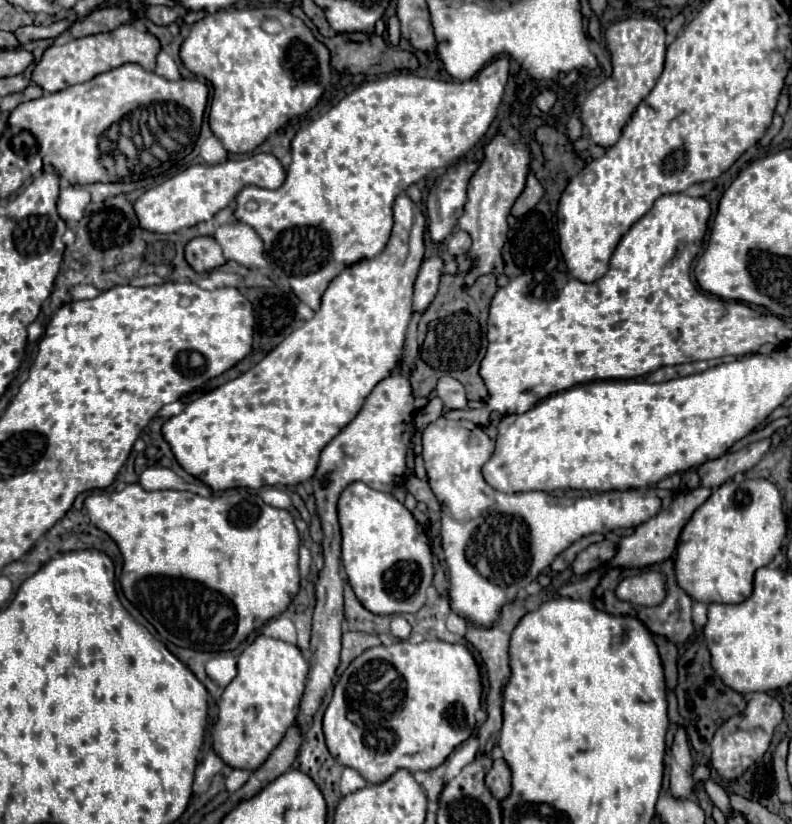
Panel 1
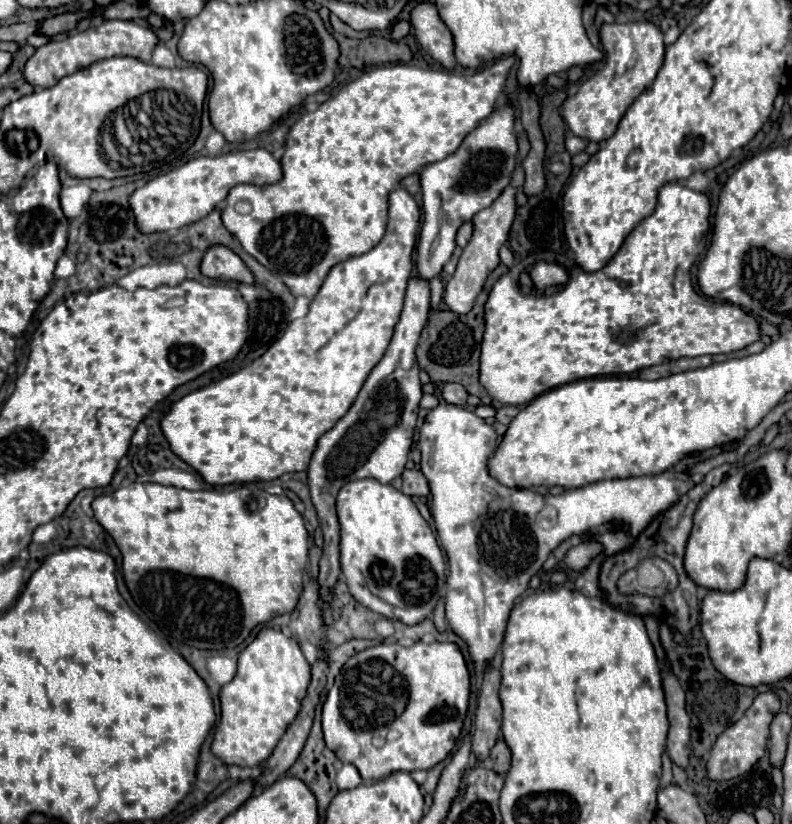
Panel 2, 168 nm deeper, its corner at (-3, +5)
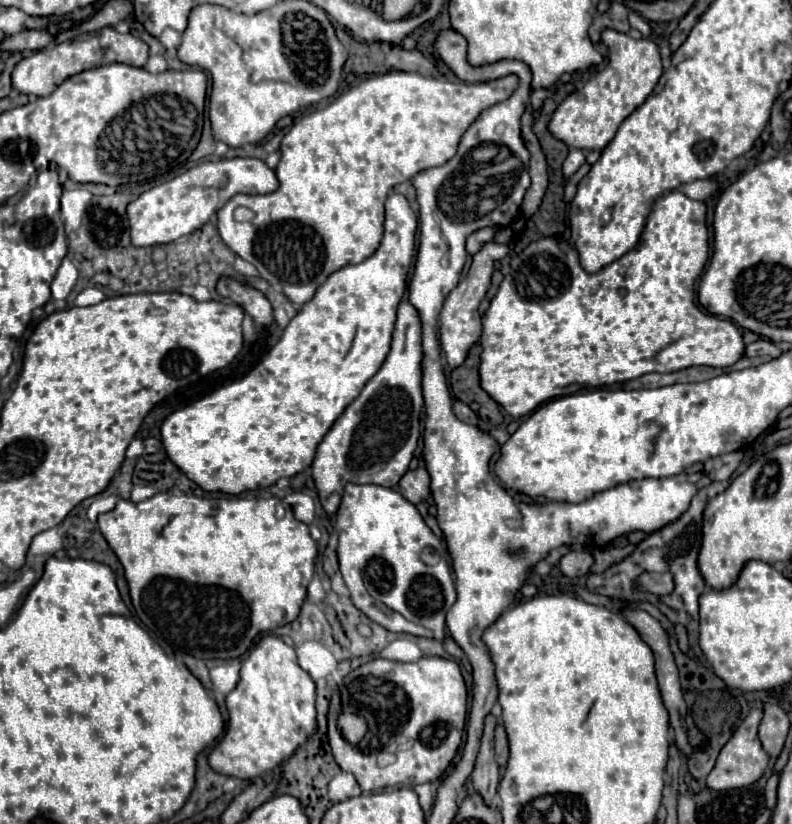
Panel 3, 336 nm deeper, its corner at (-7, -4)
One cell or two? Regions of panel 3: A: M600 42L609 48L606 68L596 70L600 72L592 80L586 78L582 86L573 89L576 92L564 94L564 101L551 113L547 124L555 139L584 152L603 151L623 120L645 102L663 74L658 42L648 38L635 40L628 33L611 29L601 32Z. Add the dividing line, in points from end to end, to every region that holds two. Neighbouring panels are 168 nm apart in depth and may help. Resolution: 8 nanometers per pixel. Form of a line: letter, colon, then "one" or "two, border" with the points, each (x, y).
A: one

